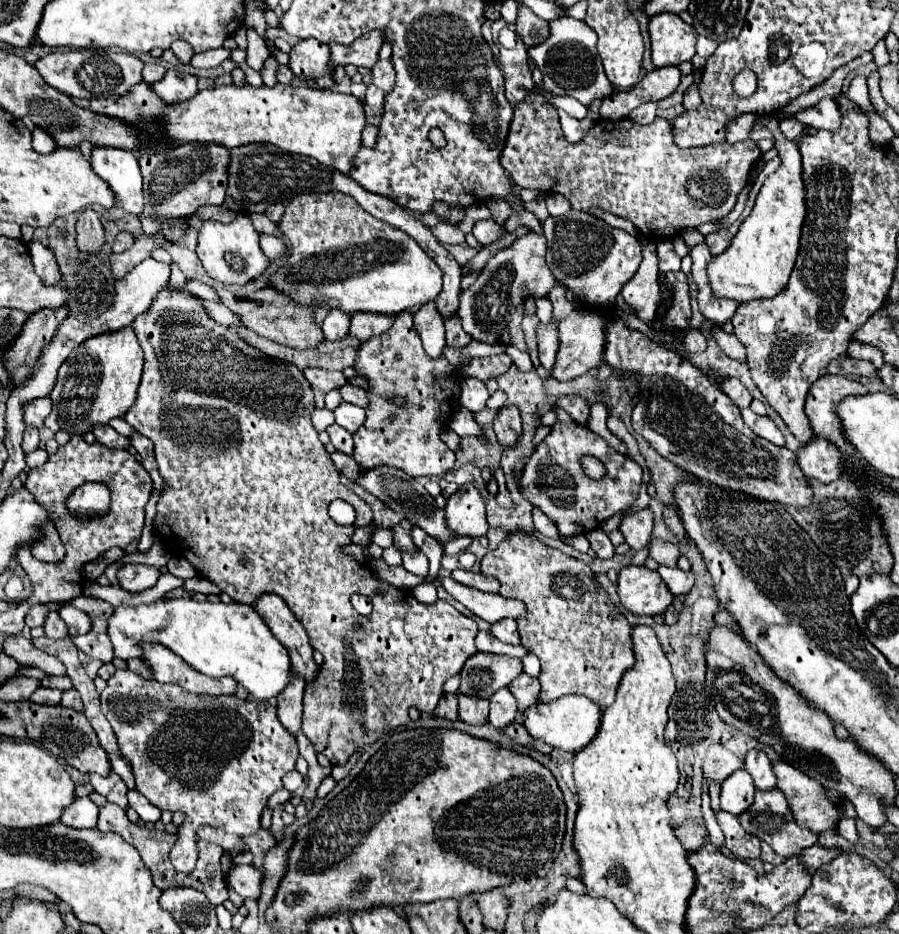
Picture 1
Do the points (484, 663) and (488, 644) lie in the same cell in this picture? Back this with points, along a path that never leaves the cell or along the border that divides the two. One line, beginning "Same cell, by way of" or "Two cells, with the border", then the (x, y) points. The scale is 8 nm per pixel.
Two cells, with the border (478, 651), (498, 655), (502, 654), (505, 656), (512, 656), (513, 658), (521, 659)

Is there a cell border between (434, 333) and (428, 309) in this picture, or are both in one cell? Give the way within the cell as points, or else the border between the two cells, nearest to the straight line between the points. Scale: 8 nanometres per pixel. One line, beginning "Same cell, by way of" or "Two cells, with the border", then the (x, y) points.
Same cell, by way of (435, 323)

